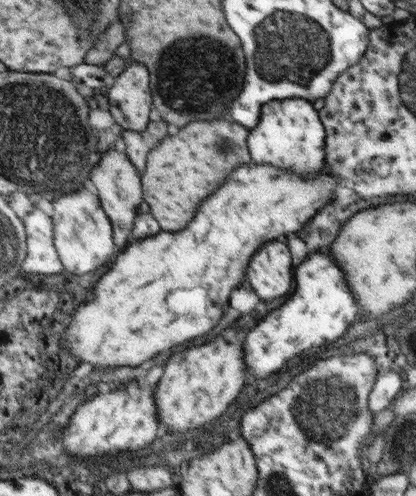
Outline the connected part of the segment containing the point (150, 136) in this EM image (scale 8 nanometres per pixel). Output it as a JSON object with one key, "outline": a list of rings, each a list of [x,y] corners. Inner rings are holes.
{"outline":[[[149,121],[143,131],[122,130],[120,137],[124,141],[127,157],[135,159],[135,167],[143,171],[147,151],[167,135],[167,125],[163,121]]]}

